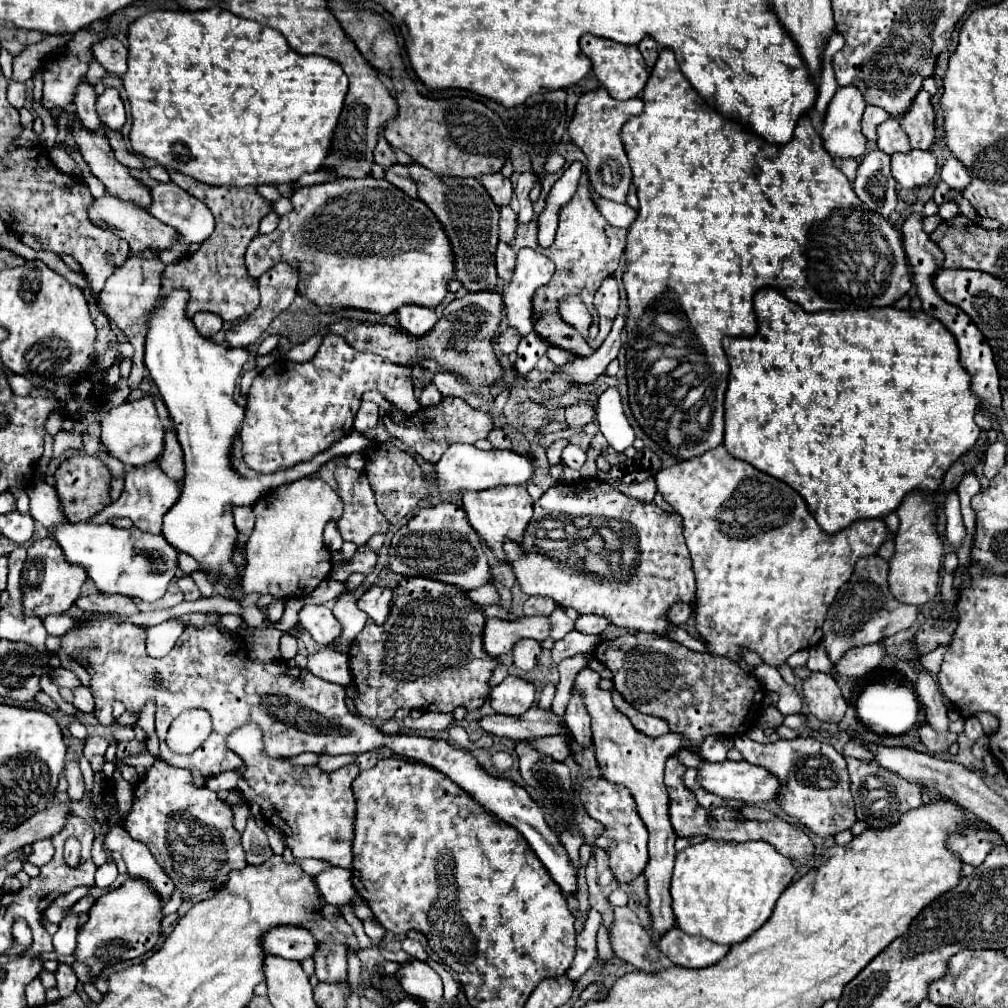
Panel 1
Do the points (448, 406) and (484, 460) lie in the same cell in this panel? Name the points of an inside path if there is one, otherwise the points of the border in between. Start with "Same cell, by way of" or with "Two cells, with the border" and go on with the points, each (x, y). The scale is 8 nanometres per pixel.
Two cells, with the border (435, 463), (443, 456), (443, 453), (451, 445), (454, 445), (455, 443), (474, 444)

